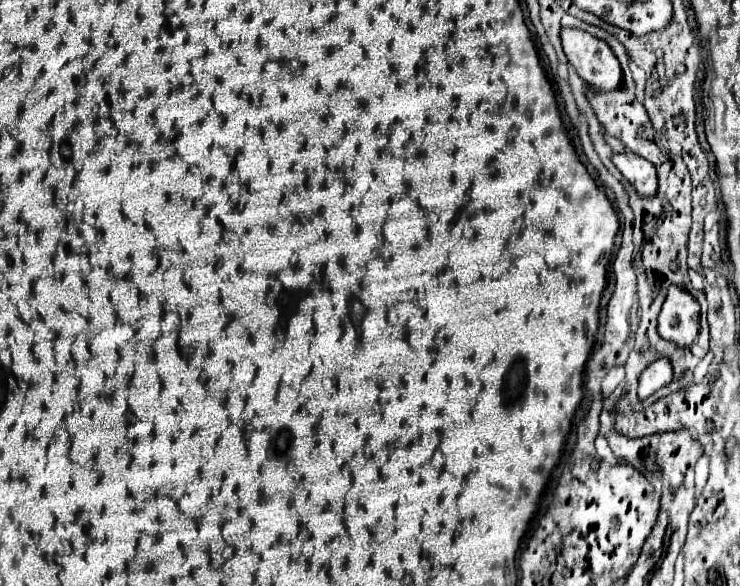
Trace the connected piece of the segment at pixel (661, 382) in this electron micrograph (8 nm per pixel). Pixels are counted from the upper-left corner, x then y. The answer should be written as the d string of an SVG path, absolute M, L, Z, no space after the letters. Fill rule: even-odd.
M660 358L652 362L642 374L640 374L640 386L638 386L638 400L646 400L656 390L672 382L672 366L668 358Z

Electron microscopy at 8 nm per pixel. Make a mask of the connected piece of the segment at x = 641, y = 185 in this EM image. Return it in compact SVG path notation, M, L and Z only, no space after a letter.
M632 152L614 154L612 162L622 172L622 176L632 184L632 188L642 198L654 198L658 192L658 176L652 162L644 160L642 156L636 156Z

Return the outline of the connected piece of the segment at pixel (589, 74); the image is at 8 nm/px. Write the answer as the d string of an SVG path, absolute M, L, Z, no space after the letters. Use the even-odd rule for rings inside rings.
M562 28L562 48L578 76L594 90L612 92L622 86L622 68L604 40L576 28Z

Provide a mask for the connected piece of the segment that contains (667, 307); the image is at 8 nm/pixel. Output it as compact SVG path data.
M672 286L658 316L660 338L676 344L678 348L686 348L698 338L698 328L700 304L690 292Z

